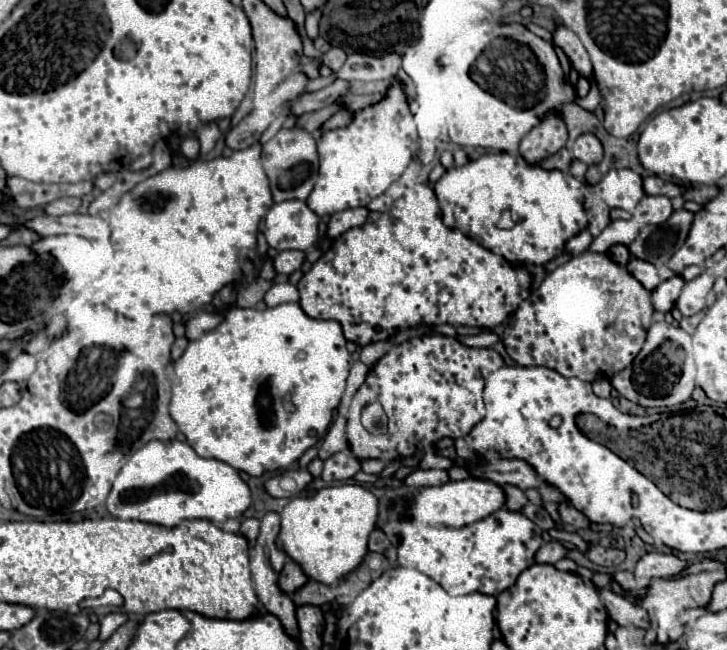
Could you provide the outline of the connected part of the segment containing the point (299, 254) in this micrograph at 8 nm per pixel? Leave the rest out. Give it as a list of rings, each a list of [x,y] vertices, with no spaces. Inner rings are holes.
[[[281,251],[275,259],[273,259],[273,269],[275,273],[293,273],[301,267],[301,263],[305,261],[305,253],[303,251]]]

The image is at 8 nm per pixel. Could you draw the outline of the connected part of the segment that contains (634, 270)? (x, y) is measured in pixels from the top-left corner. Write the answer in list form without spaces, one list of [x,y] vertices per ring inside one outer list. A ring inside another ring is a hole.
[[[629,259],[627,263],[627,271],[647,289],[653,291],[659,285],[659,277],[657,277],[657,269],[655,265],[647,263],[647,261],[639,261],[639,259]]]

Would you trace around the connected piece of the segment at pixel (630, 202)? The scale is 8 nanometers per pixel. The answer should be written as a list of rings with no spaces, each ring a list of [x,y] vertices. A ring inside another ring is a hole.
[[[611,169],[597,185],[593,185],[593,193],[611,209],[633,211],[643,197],[641,177],[631,169]]]

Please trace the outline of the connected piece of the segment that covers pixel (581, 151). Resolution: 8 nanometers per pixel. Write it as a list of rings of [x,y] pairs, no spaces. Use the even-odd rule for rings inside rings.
[[[585,133],[581,135],[575,145],[573,145],[573,157],[587,163],[587,165],[593,165],[593,163],[599,163],[603,159],[603,147],[599,143],[599,139],[593,135],[593,133]]]

